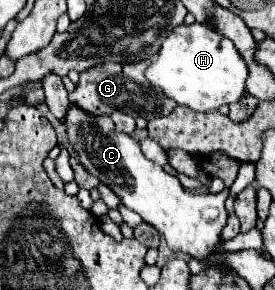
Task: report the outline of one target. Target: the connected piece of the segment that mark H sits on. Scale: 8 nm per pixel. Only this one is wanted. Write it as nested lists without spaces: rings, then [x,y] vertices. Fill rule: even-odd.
[[[194,22],[190,26],[180,24],[172,28],[144,76],[152,82],[152,86],[160,88],[164,96],[176,100],[180,106],[188,106],[196,112],[208,112],[242,98],[248,68],[228,38],[216,34],[206,24]]]

